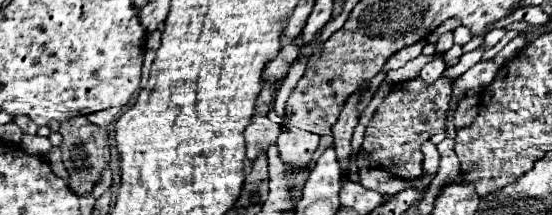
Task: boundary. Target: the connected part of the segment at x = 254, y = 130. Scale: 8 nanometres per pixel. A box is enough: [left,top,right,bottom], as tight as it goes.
[245,116,279,158]

